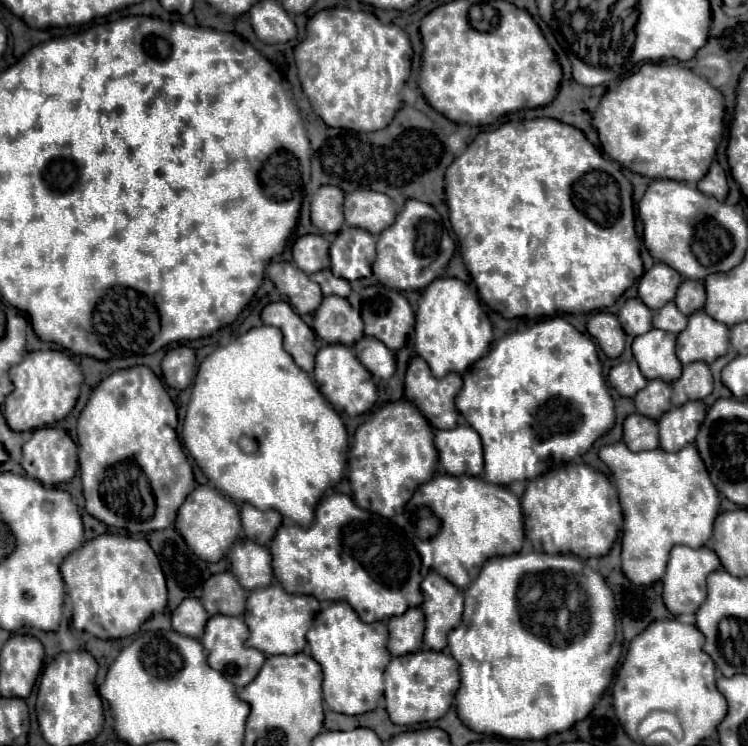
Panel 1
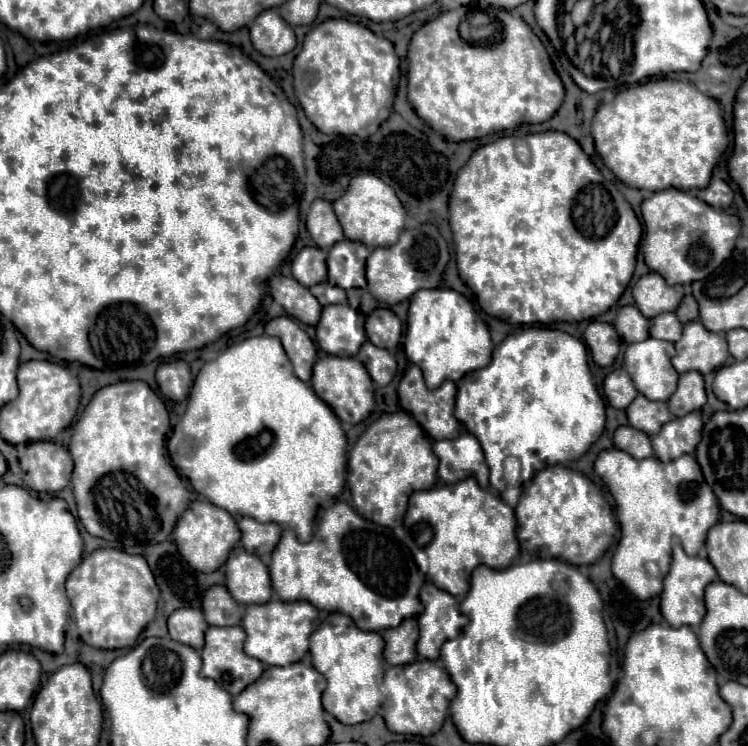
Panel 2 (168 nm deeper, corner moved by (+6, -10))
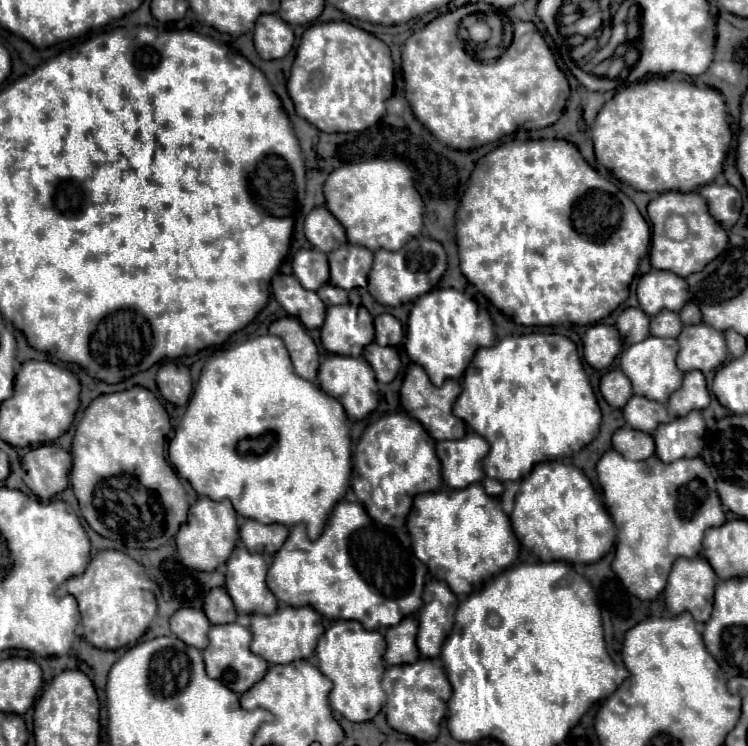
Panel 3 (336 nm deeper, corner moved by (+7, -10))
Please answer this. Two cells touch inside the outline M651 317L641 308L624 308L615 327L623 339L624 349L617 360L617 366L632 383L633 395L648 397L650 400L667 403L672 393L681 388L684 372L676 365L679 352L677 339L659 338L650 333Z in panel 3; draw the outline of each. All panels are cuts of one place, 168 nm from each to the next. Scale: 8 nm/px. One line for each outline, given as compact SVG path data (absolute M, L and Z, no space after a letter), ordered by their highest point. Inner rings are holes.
M624 308L615 323L617 332L620 333L623 339L624 346L637 344L637 342L651 336L650 322L651 317L645 314L641 308Z
M648 336L637 344L624 346L617 360L617 366L632 383L633 395L648 397L650 400L667 403L672 393L681 388L684 372L676 365L679 352L677 339Z

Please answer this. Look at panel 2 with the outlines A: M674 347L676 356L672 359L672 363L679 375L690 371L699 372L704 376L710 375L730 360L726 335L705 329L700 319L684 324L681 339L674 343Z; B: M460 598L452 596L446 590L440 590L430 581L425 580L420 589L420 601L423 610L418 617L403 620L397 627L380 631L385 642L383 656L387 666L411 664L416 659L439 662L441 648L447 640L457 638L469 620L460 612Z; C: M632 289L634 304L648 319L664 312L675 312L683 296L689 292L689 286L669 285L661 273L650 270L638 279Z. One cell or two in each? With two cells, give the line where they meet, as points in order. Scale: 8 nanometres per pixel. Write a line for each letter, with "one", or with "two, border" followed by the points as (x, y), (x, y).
A: one
B: two, border (417, 618), (419, 632), (415, 651), (419, 657)
C: one

